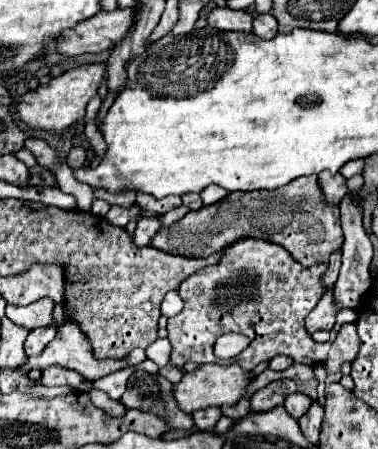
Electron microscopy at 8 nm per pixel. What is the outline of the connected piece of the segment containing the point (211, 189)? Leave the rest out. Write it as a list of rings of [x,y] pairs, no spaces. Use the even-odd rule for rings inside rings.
[[[208,186],[202,194],[202,200],[204,200],[204,204],[214,204],[214,202],[218,202],[218,200],[222,200],[222,198],[226,198],[228,196],[228,192],[224,190],[224,188],[218,188],[218,186]]]

